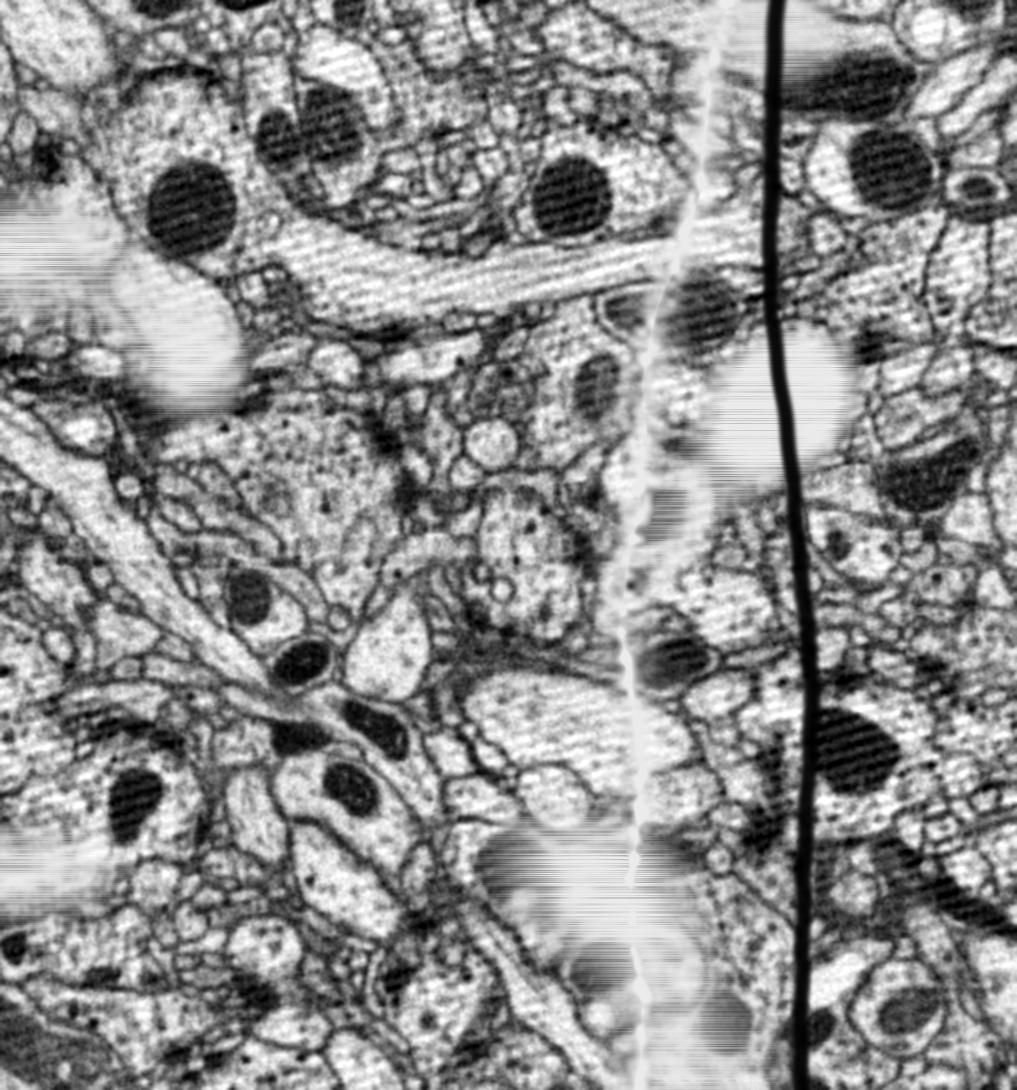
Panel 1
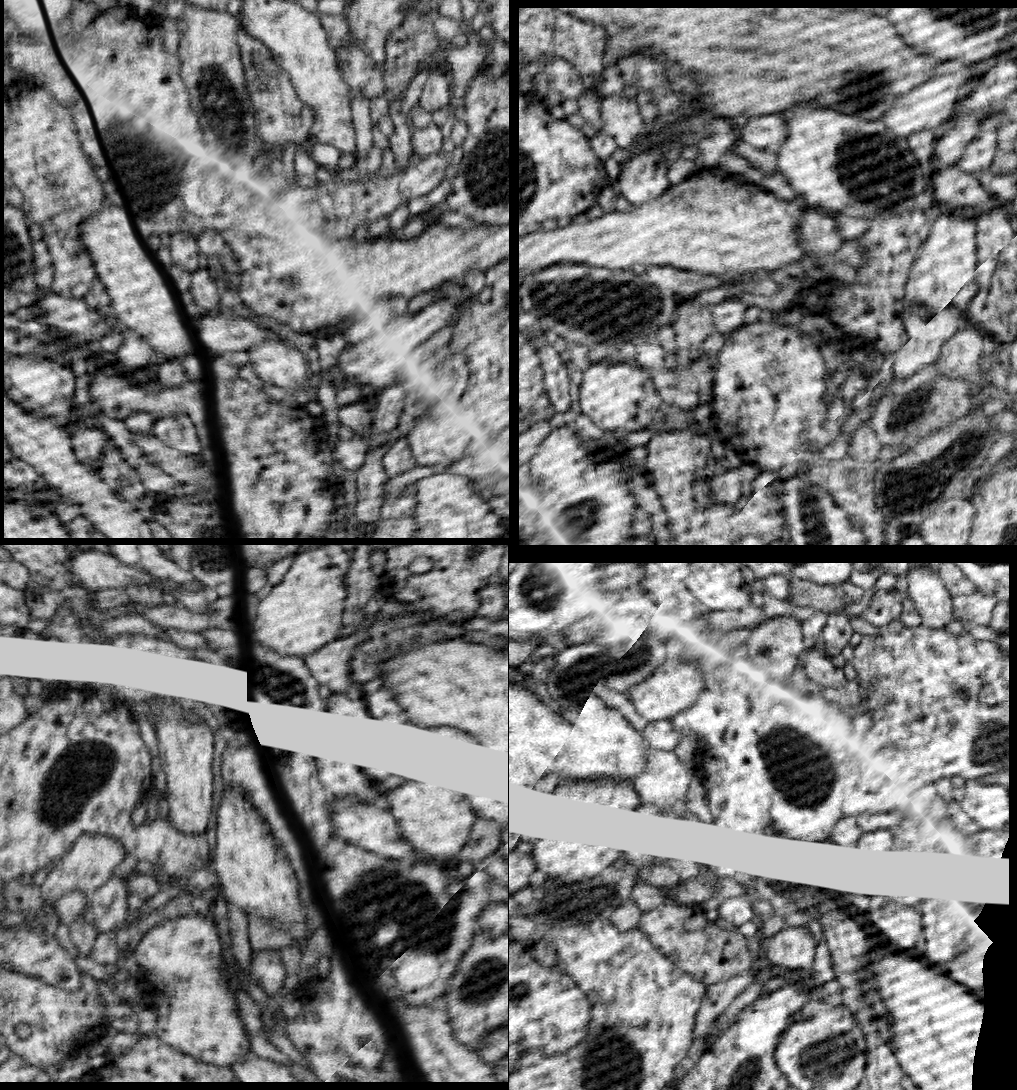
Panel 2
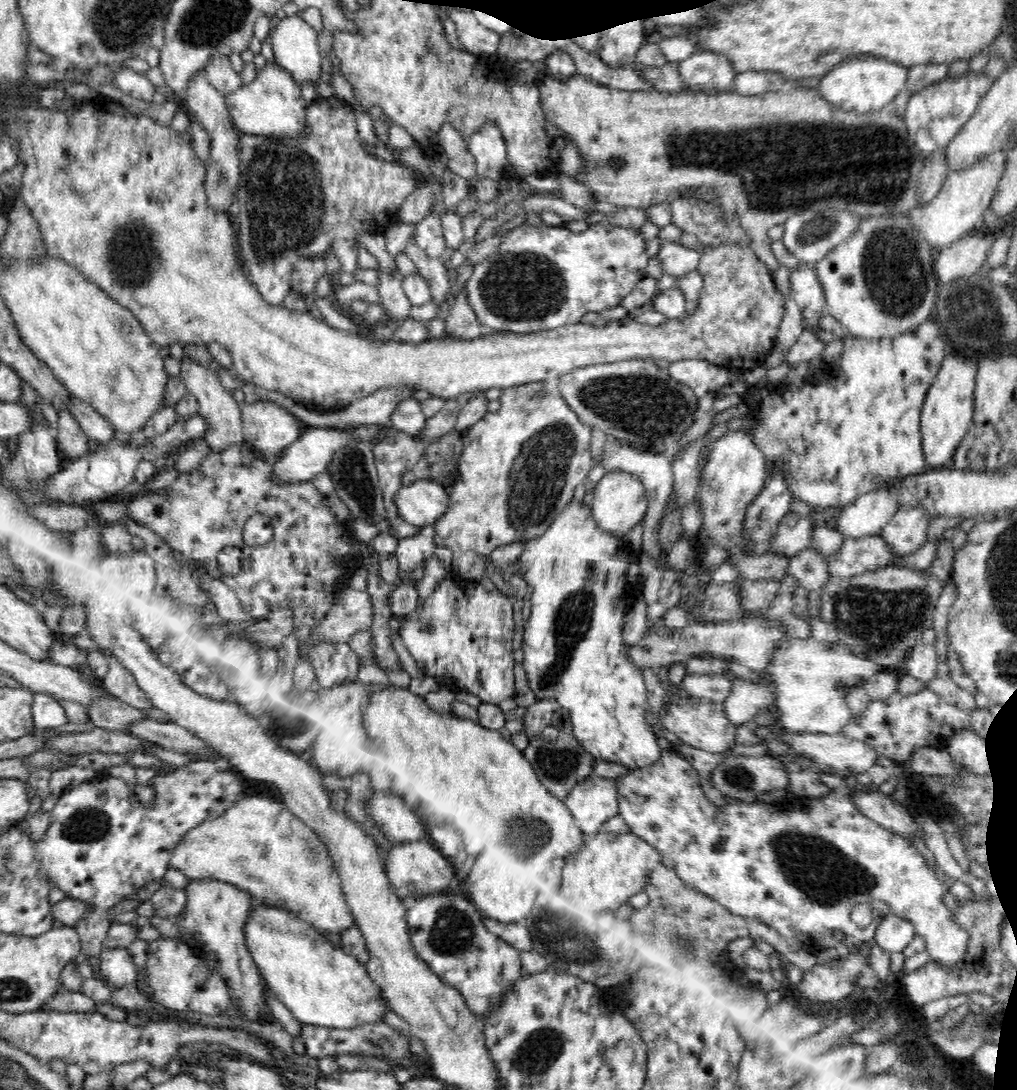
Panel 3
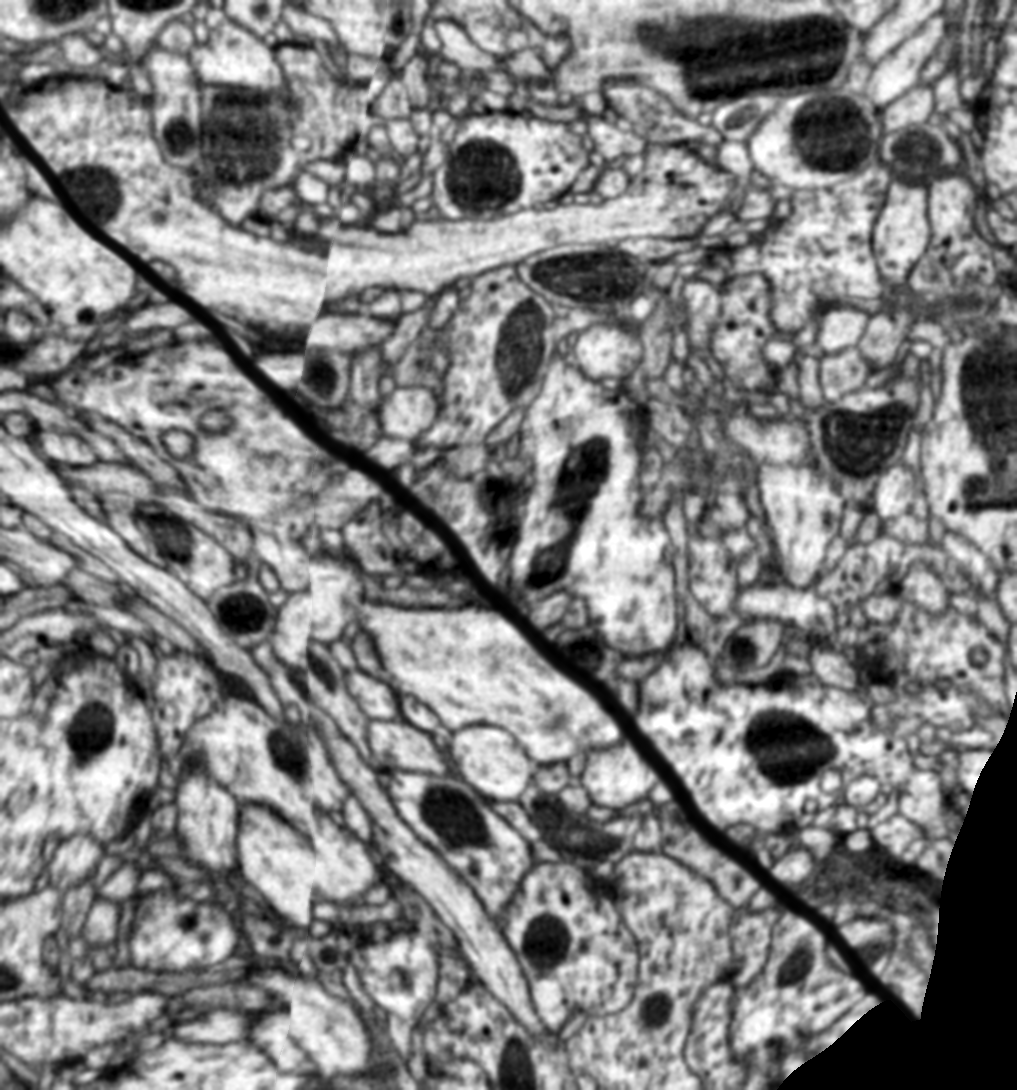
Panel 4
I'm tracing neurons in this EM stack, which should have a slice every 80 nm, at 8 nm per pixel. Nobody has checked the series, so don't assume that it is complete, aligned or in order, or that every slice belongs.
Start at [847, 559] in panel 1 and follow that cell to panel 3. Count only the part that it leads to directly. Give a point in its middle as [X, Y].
[814, 674]

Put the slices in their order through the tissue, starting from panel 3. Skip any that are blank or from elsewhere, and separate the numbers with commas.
3, 4, 1, 2

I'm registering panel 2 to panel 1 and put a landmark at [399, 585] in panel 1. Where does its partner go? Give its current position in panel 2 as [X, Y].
[314, 556]

